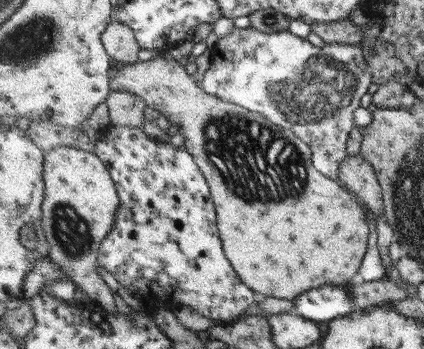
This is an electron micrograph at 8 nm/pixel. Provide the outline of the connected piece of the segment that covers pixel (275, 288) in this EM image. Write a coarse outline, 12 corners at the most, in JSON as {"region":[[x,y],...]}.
{"region":[[170,57],[114,90],[178,124],[260,298],[358,281],[368,219],[298,134]]}

